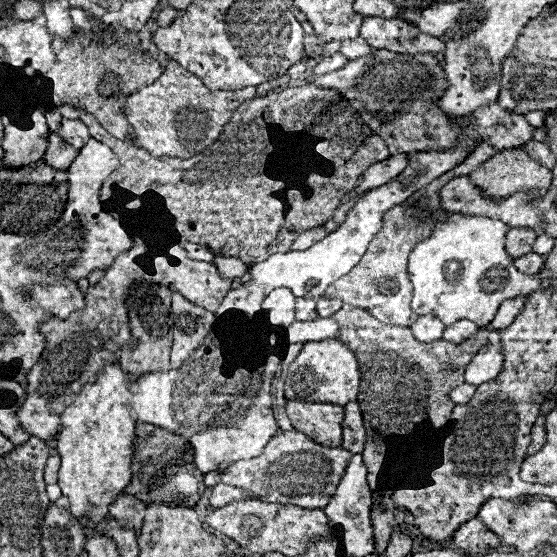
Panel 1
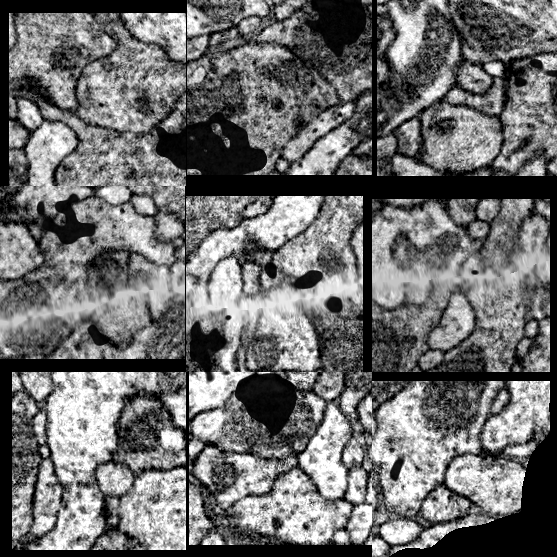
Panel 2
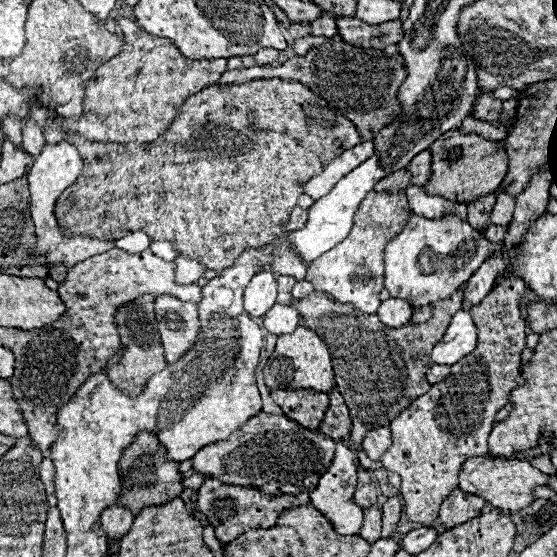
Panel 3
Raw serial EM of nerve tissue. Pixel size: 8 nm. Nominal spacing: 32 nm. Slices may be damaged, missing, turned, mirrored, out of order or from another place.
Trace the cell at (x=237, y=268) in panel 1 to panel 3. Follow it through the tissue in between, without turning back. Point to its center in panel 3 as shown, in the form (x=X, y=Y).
(x=188, y=273)

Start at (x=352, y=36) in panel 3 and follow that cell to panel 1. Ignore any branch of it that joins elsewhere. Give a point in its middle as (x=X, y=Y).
(x=392, y=34)

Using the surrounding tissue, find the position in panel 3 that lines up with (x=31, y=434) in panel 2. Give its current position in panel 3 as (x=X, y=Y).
(x=38, y=481)

